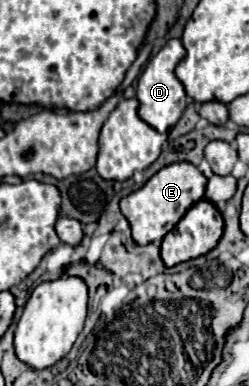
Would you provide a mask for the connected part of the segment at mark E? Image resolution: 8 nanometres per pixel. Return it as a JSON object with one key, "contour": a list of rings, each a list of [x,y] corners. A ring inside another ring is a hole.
{"contour":[[[172,163],[154,173],[144,187],[130,193],[120,201],[120,209],[132,227],[132,237],[138,245],[160,243],[168,231],[176,227],[176,223],[184,217],[184,213],[204,197],[208,179],[202,171],[192,163]]]}

